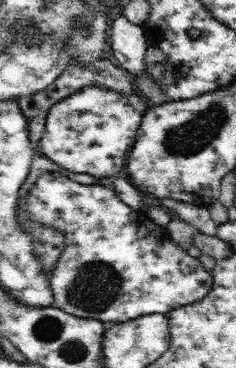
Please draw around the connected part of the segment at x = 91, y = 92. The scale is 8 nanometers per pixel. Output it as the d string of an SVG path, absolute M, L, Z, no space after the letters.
M85 87L49 111L44 135L35 146L36 153L73 173L111 177L126 166L129 149L135 147L133 143L147 108L148 101L137 89L123 96L107 88Z

